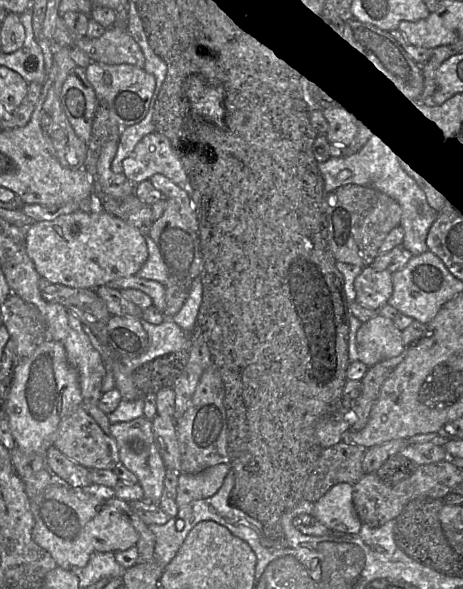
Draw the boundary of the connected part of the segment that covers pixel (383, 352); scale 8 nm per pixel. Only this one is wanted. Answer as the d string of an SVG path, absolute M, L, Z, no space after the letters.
M380 314L362 323L356 335L358 361L371 367L400 355L406 349L401 332L391 319Z

